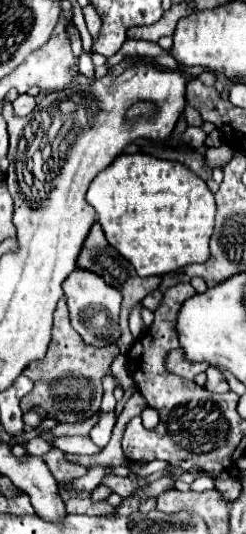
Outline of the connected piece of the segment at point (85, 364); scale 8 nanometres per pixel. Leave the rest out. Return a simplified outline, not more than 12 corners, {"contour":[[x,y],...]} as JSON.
{"contour":[[55,309],[47,355],[23,371],[33,391],[23,411],[85,421],[101,403],[101,379],[117,345],[85,345]]}

